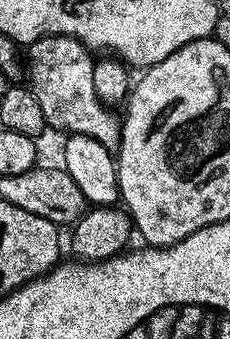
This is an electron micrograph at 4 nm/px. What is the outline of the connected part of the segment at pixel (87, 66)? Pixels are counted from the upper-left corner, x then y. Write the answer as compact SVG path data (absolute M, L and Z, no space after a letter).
M53 35L37 39L26 53L27 73L31 76L29 88L33 95L37 95L37 103L41 103L48 126L52 130L60 129L63 135L92 136L107 149L118 150L121 121L116 114L115 117L111 114L114 112L99 104L93 91L95 61L92 50L72 37Z

